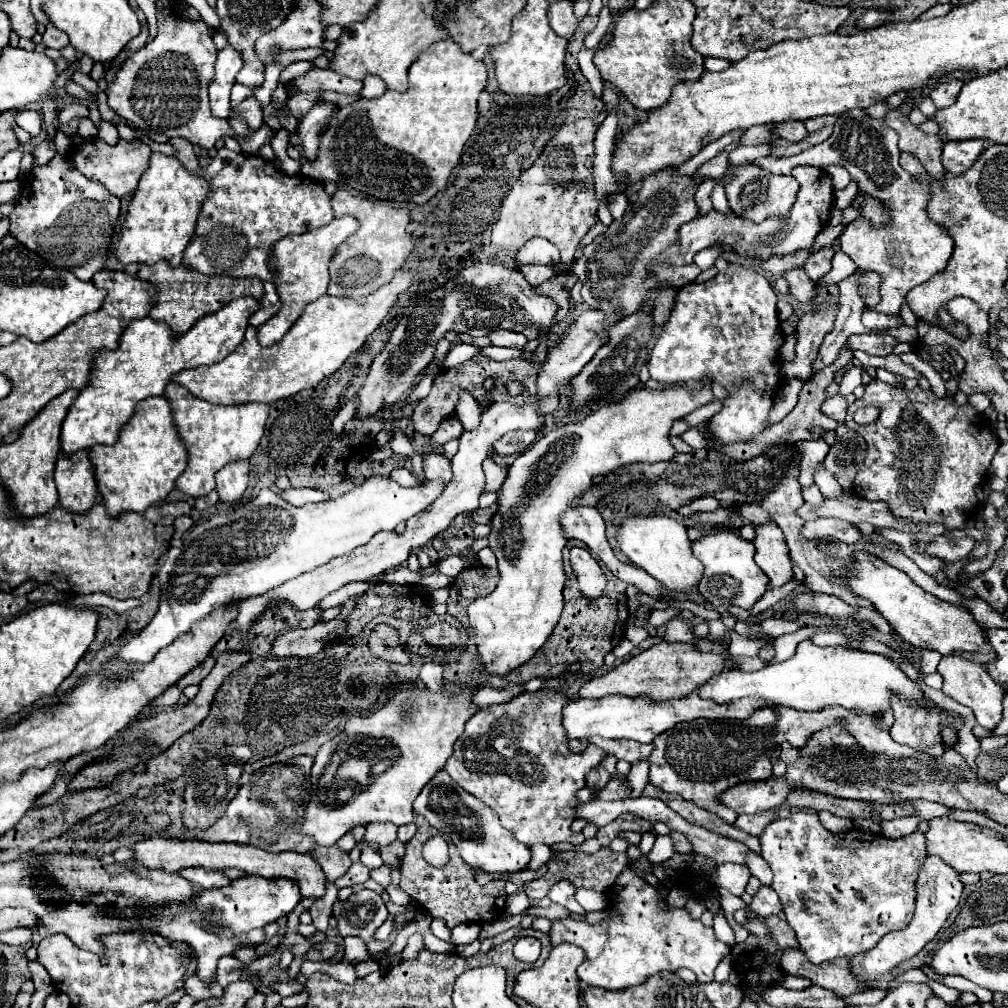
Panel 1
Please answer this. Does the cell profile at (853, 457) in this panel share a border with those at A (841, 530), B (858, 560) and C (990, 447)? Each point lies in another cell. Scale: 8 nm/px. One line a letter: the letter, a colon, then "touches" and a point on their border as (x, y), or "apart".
A: apart
B: apart
C: touches (861, 463)

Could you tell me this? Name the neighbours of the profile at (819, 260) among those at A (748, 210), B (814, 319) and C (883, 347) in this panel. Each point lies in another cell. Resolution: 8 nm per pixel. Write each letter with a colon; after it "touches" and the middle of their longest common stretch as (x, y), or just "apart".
A: apart
B: apart
C: apart

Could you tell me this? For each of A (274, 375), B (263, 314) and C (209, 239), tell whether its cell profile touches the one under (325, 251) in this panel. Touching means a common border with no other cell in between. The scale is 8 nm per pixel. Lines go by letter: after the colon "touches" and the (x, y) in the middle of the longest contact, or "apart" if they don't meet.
A: touches (291, 325)
B: touches (278, 310)
C: touches (288, 236)

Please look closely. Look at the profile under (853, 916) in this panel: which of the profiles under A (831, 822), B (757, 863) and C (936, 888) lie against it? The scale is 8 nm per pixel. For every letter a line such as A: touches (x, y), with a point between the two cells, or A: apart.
A: touches (829, 830)
B: touches (770, 867)
C: touches (912, 912)

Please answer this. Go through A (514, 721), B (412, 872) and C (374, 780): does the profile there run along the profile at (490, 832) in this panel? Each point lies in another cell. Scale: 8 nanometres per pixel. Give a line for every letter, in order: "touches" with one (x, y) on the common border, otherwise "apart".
A: touches (488, 807)
B: touches (429, 823)
C: touches (421, 790)

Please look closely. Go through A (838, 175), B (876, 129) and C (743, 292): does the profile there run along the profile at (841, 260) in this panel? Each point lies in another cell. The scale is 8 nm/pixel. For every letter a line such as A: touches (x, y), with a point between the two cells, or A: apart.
A: apart
B: touches (849, 257)
C: apart

